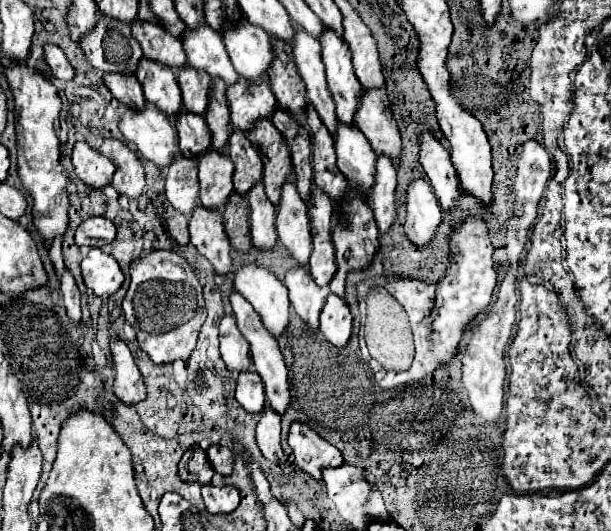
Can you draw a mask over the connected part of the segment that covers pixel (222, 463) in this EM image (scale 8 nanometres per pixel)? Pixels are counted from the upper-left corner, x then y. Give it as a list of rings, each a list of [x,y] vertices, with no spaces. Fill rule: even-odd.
[[[210,445],[208,451],[208,463],[212,465],[212,469],[220,475],[230,475],[232,473],[232,451],[226,445]]]

